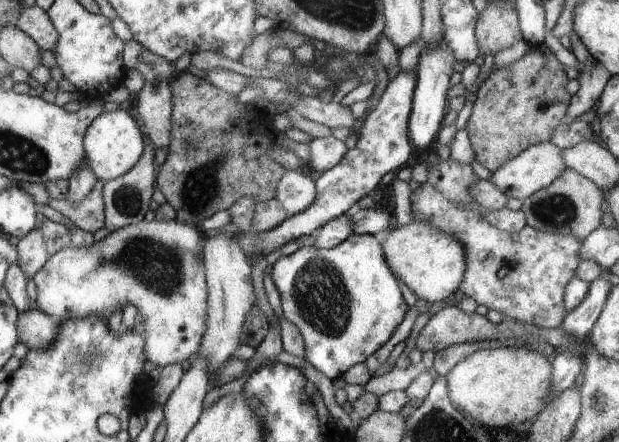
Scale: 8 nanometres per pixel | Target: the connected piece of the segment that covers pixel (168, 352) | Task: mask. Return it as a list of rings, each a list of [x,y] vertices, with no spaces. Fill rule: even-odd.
[[[142,220],[137,224],[112,230],[104,240],[94,242],[88,248],[68,246],[50,257],[47,265],[33,278],[36,285],[36,306],[44,314],[62,321],[70,318],[88,318],[98,314],[108,325],[108,320],[117,310],[127,304],[138,309],[137,328],[144,335],[144,354],[158,367],[192,360],[203,345],[204,332],[208,328],[208,284],[204,267],[204,250],[201,241],[204,235],[200,228],[178,223]]]

